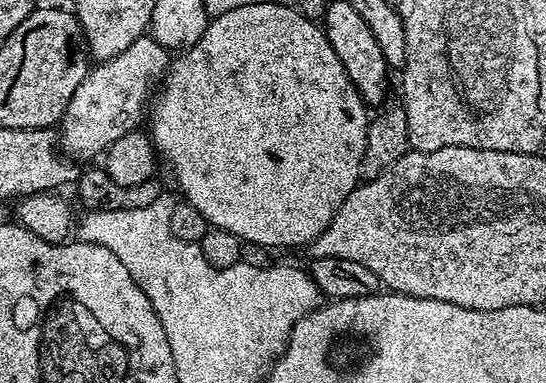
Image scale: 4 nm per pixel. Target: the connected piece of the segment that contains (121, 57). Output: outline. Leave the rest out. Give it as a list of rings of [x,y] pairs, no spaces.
[[[150,34],[137,38],[137,42],[133,42],[133,46],[129,46],[129,50],[121,50],[113,58],[88,67],[81,86],[77,86],[77,90],[73,90],[73,98],[69,98],[69,106],[57,128],[57,136],[62,147],[72,157],[83,161],[89,159],[90,156],[97,155],[98,152],[98,156],[106,153],[110,145],[121,138],[122,135],[136,131],[140,127],[139,119],[142,116],[144,119],[145,113],[148,111],[153,90],[160,87],[163,77],[167,74],[168,67],[168,49],[159,45]]]

